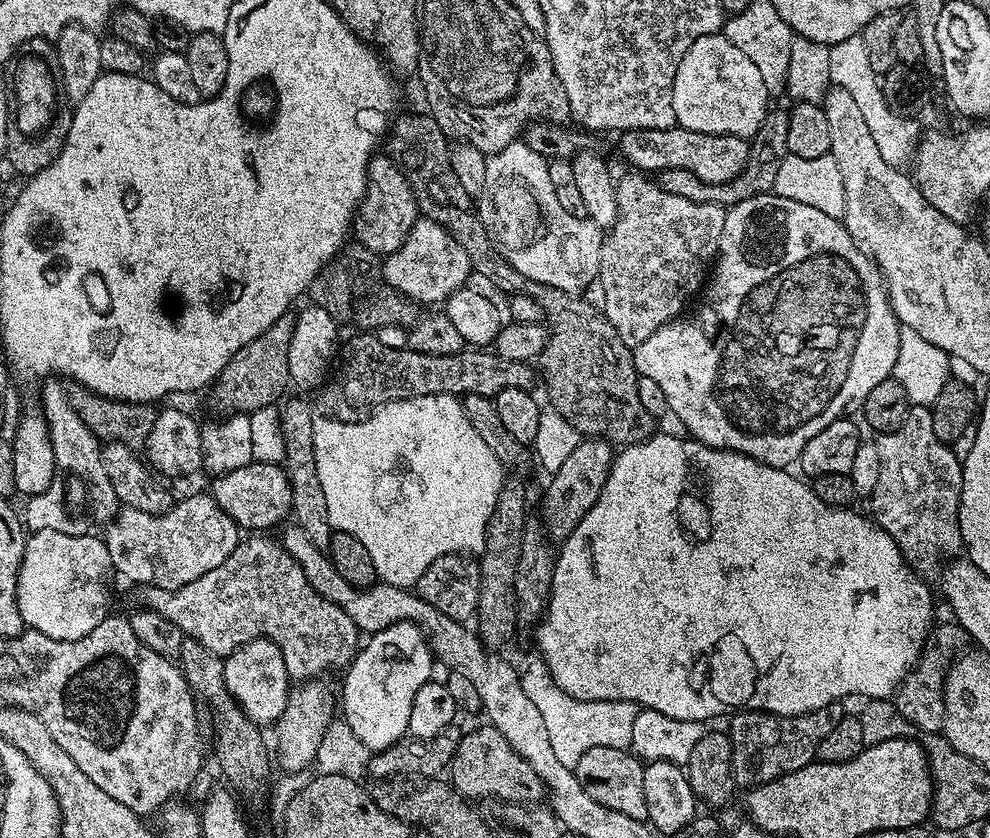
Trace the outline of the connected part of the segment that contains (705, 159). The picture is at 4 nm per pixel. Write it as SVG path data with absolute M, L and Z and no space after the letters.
M632 128L619 133L620 152L633 164L633 169L644 174L659 174L662 170L690 170L707 184L728 184L746 166L749 141L743 136L706 134L689 128L642 130Z

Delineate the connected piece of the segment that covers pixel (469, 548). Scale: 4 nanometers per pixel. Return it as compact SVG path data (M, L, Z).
M446 392L427 394L428 396L420 395L412 394L407 398L389 399L379 405L380 409L376 413L373 411L371 415L359 422L349 422L344 418L336 418L340 420L316 418L312 421L312 441L314 442L318 482L322 486L322 494L326 494L326 510L330 526L336 532L345 532L346 535L353 536L355 540L362 542L362 546L366 546L366 554L370 554L370 562L374 566L377 577L383 583L395 588L411 589L418 582L418 578L422 578L426 566L430 566L430 562L434 562L434 558L442 558L442 554L451 552L479 554L483 552L486 526L494 514L494 506L498 502L506 479L505 465L501 464L500 459L494 454L494 450L490 450L490 446L486 446L486 442L482 442L478 430L474 430L474 426L470 426L464 413L464 405L457 397L449 396Z

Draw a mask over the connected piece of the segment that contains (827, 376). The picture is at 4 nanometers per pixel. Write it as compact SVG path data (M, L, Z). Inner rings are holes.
M763 192L757 196L751 196L742 202L731 205L731 207L725 211L718 259L715 261L714 271L711 273L710 279L703 289L702 297L703 296L704 301L702 301L692 313L689 311L687 314L681 315L675 320L671 320L670 323L663 324L658 330L654 330L654 334L650 334L650 338L646 338L646 342L635 345L635 347L632 348L632 357L634 358L634 366L639 375L651 378L652 381L658 382L658 386L662 386L662 391L666 394L666 402L670 402L674 414L678 414L678 418L682 418L682 422L686 422L688 436L693 440L699 440L701 444L705 444L711 448L724 448L728 452L740 452L743 456L749 456L758 462L769 464L775 468L788 468L789 466L795 465L797 461L799 461L806 442L810 442L810 438L814 438L814 434L818 434L818 430L830 426L830 422L841 419L841 417L847 413L844 411L846 411L851 404L859 405L866 398L866 394L870 394L870 390L874 390L874 386L878 386L878 382L889 379L895 370L895 363L898 362L899 334L902 325L900 321L896 319L894 310L888 301L888 287L884 284L884 276L880 273L879 266L874 263L872 257L869 256L863 247L844 229L841 221L830 218L830 214L822 214L822 210L814 210L814 206L806 206L806 202L794 202L794 198L782 198L777 192Z

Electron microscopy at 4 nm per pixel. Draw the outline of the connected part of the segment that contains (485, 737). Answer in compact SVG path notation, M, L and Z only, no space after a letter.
M481 723L481 728L473 732L465 731L460 737L460 745L456 747L455 757L450 765L450 783L465 800L477 802L476 800L488 800L491 796L497 796L508 804L528 804L531 800L545 799L546 789L538 774L506 742L502 734L493 724Z

